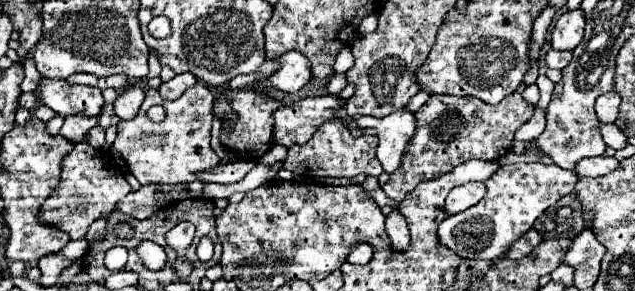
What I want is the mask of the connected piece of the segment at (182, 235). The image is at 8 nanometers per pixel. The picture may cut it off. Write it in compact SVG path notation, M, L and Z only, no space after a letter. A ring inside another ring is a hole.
M182 222L182 224L174 226L174 228L166 234L166 242L168 242L168 246L174 248L178 256L182 256L182 254L186 252L186 248L188 248L188 234L190 234L190 230L188 230L188 222Z

